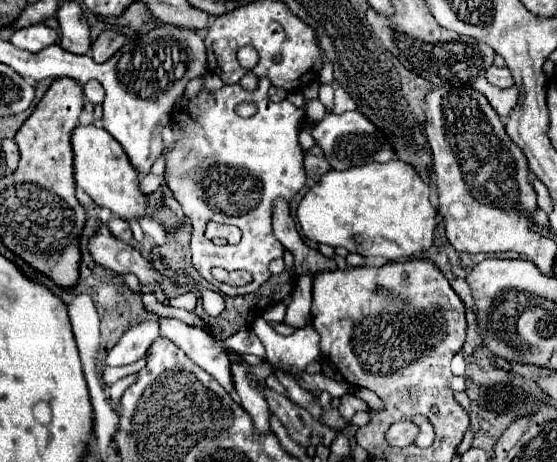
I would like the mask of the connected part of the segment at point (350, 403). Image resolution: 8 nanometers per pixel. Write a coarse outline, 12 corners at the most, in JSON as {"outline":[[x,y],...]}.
{"outline":[[344,395],[338,409],[342,417],[368,411],[368,405],[356,395]]}

